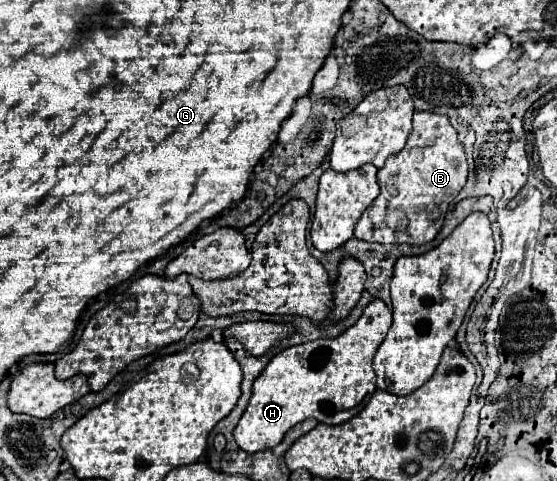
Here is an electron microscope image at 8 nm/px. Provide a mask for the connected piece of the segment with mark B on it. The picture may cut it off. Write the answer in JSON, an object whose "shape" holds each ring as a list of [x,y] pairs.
{"shape":[[[428,111],[414,113],[414,129],[406,141],[406,147],[394,157],[386,159],[386,165],[378,169],[380,195],[366,209],[356,225],[356,237],[376,243],[410,243],[422,245],[432,241],[448,211],[454,195],[466,183],[468,163],[464,147],[456,137],[454,127],[446,115]]]}

